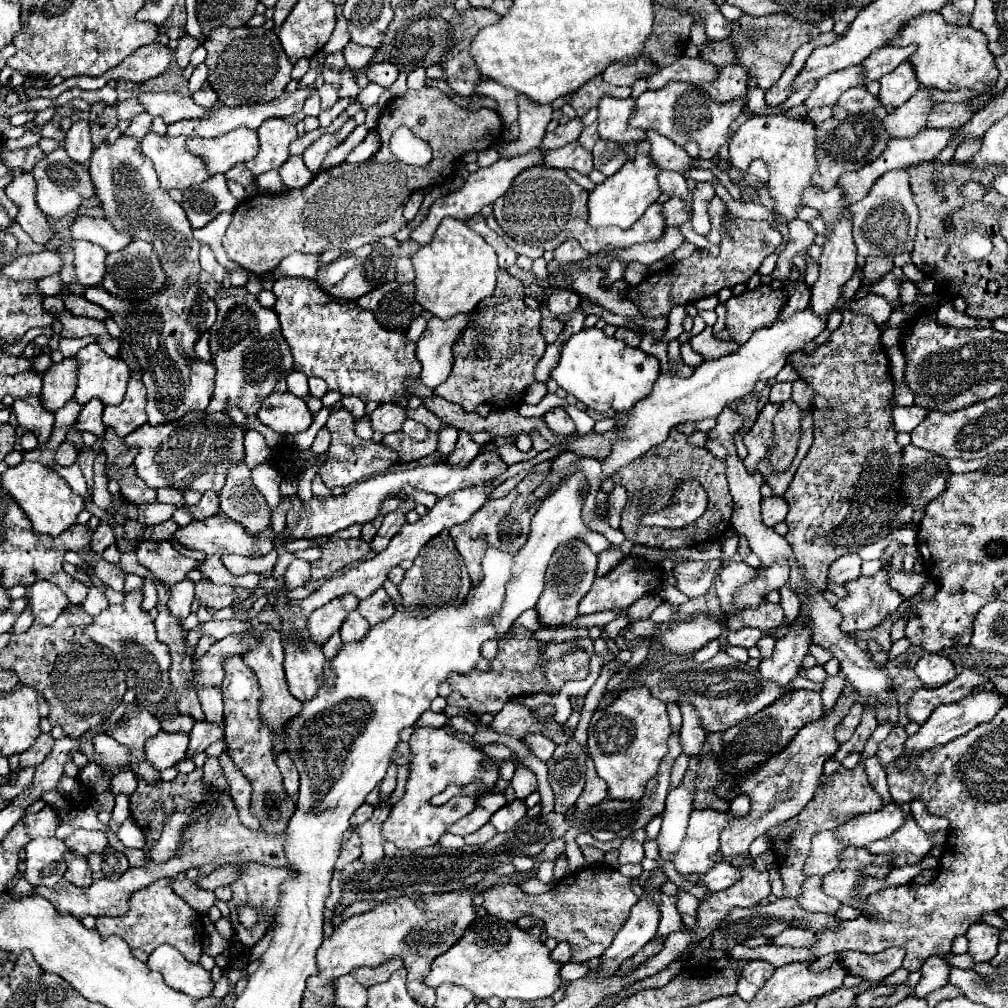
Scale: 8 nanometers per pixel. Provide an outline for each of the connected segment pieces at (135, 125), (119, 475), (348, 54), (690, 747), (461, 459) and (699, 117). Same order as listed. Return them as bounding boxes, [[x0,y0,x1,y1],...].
[[124,113,152,139],[108,463,156,505],[344,41,374,71],[679,704,706,756],[446,431,480,467],[630,81,744,159]]

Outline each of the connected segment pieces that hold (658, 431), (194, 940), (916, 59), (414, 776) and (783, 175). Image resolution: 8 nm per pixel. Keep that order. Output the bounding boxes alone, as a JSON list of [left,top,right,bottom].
[[600,307,828,483],[96,879,202,961],[890,13,1000,93],[380,727,500,849],[730,115,816,221]]

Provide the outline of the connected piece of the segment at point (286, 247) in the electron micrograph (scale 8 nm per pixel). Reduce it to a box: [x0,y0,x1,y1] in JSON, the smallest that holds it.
[222,87,502,275]

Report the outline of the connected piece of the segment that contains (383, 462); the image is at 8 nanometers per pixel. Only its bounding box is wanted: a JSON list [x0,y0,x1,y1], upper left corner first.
[318,409,398,489]

